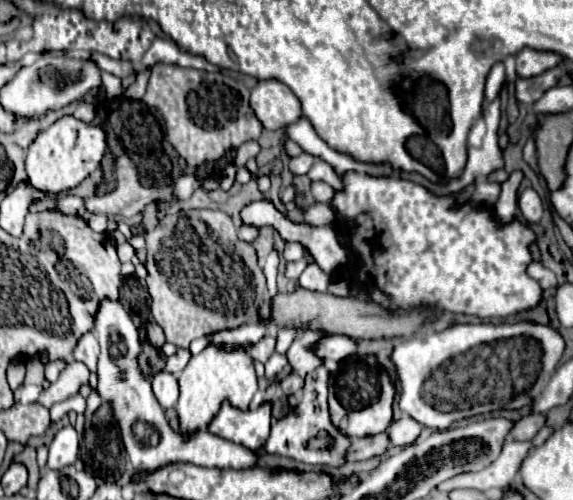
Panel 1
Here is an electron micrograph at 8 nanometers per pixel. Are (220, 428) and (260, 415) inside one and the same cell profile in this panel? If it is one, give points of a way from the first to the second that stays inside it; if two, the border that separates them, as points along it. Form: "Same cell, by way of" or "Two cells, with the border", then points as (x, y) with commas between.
Same cell, by way of (223, 417)

